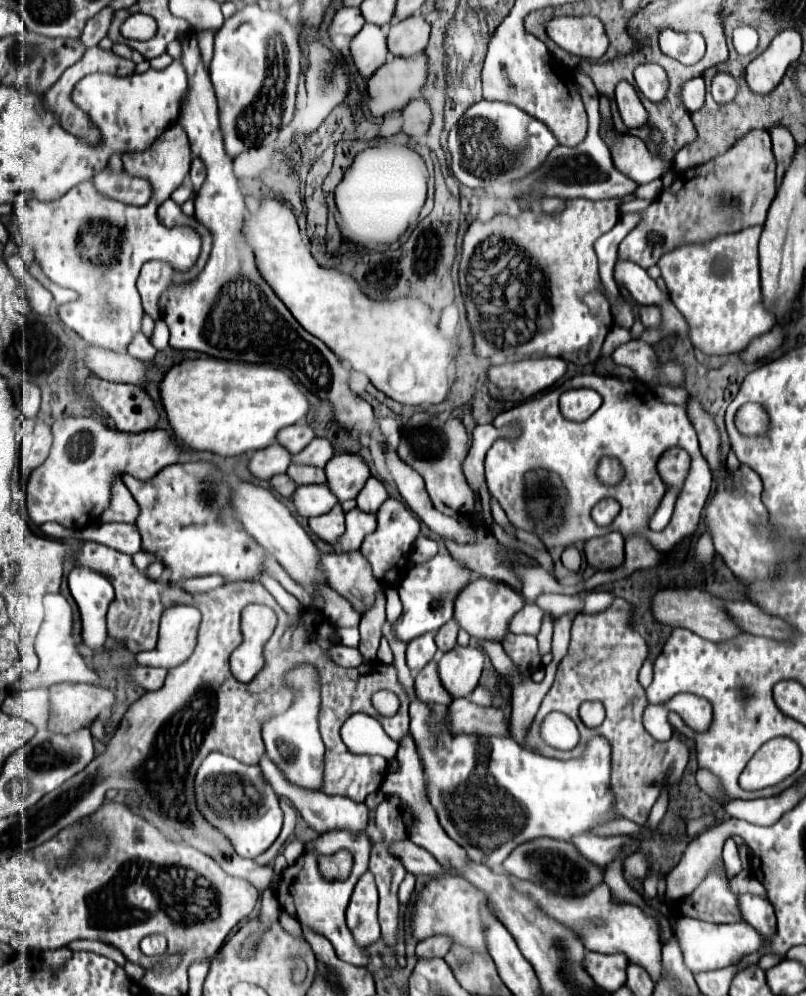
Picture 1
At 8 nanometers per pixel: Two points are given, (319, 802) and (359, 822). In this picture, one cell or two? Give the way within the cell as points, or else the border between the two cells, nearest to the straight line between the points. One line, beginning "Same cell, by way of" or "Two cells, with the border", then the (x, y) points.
Same cell, by way of (334, 804)

